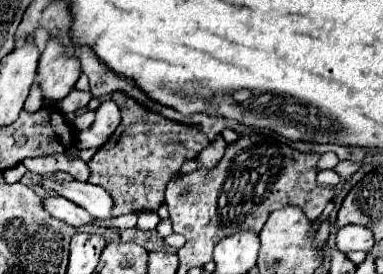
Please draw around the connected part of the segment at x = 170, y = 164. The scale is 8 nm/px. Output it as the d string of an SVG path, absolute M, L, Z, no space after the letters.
M123 92L111 96L121 108L121 124L109 142L97 150L89 162L89 182L103 186L117 200L117 216L129 212L157 210L165 198L165 186L173 174L179 172L185 160L195 158L207 144L201 128L167 120L159 112L141 106L137 100Z

